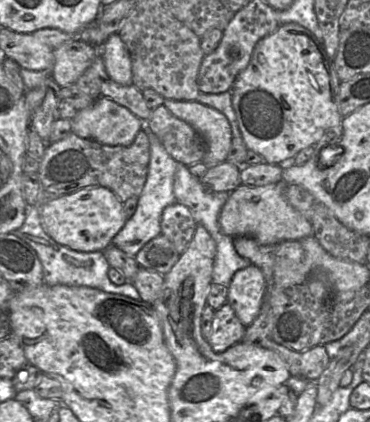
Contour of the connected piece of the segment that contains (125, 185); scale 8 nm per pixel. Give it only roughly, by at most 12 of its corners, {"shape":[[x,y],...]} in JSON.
{"shape":[[145,129],[128,146],[71,132],[39,161],[42,202],[92,186],[121,202],[146,182]]}

